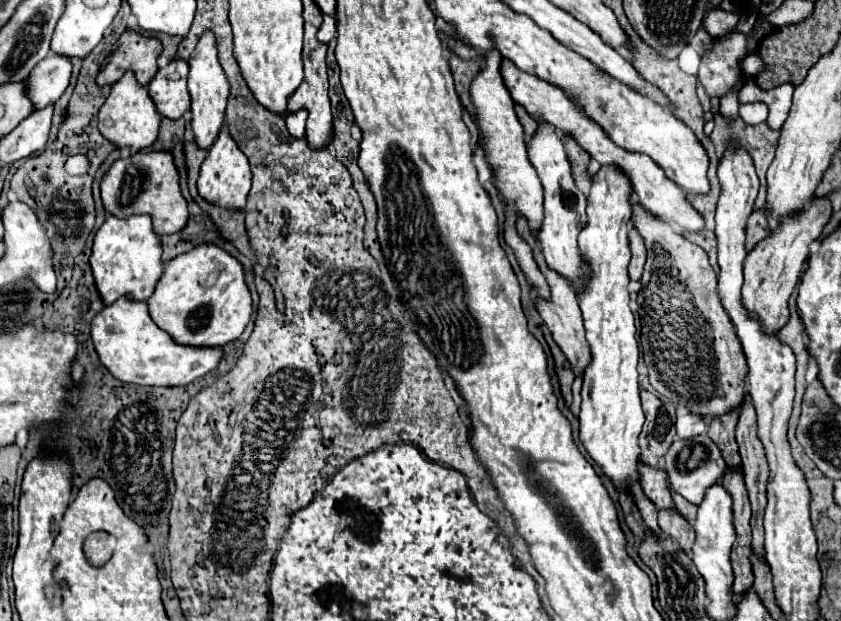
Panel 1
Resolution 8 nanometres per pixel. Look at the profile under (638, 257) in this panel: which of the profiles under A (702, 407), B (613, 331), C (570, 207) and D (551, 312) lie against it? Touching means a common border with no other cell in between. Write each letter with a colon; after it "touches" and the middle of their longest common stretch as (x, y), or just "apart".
A: touches (644, 246)
B: touches (630, 253)
C: apart
D: apart

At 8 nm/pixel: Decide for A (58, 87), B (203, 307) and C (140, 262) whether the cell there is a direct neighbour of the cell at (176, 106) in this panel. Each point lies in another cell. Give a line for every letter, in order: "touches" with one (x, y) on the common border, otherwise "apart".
A: apart
B: apart
C: apart

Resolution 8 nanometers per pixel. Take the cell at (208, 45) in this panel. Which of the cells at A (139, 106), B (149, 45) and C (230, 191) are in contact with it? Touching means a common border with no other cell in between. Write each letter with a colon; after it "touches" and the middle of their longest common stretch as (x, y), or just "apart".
A: apart
B: apart
C: touches (218, 135)

